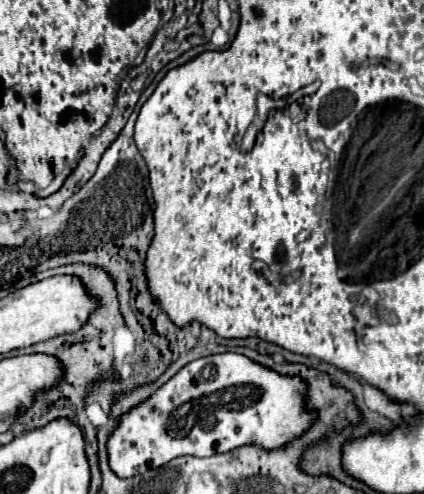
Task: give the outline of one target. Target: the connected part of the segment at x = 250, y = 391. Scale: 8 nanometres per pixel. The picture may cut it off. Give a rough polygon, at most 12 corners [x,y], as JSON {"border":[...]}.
{"border":[[243,354],[189,362],[107,438],[119,478],[275,450],[315,414]]}

